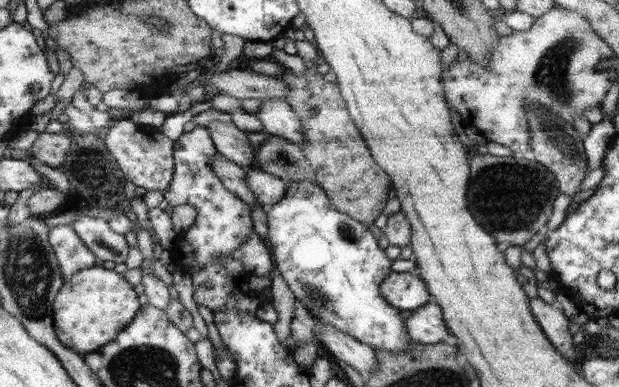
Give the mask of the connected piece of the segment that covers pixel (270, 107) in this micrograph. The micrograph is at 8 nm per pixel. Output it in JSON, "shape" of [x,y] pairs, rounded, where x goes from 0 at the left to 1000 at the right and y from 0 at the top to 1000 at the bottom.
{"shape":[[[422,261],[414,302],[438,351],[457,354],[483,380],[491,370],[485,305],[464,261]]]}

